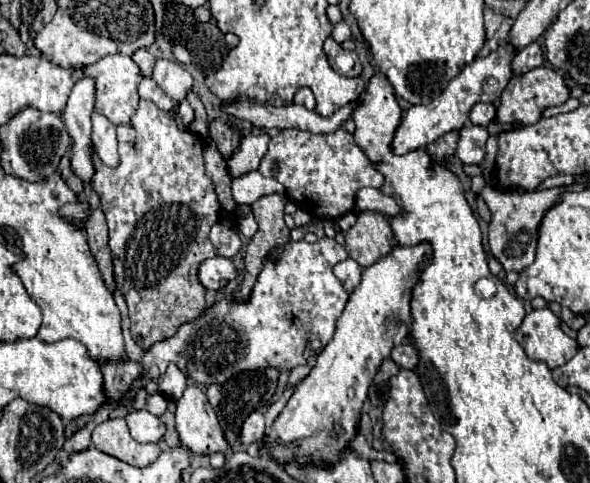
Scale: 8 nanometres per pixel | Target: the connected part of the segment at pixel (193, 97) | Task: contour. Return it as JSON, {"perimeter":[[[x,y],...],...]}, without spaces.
{"perimeter":[[[192,91],[186,99],[188,99],[188,103],[192,105],[194,115],[196,115],[194,121],[188,125],[188,129],[190,129],[192,133],[196,133],[198,137],[206,137],[206,135],[208,135],[208,119],[206,119],[206,109],[204,109],[200,97]]]}

